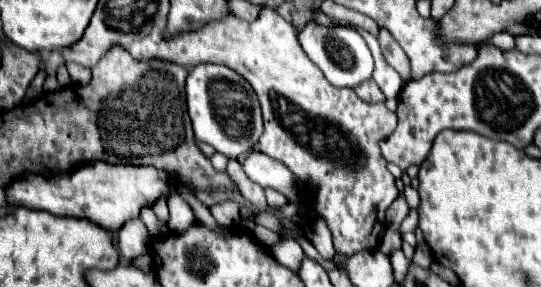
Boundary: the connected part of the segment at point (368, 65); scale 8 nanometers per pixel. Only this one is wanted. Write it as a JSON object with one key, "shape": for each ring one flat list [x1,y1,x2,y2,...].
{"shape":[[309,22,301,32,299,32,299,44,305,50,305,54,321,68,325,78,333,86,349,86,355,88,363,80,369,80,373,74,373,56,363,40,363,36,351,28,341,28,341,26,323,26,317,22]]}

